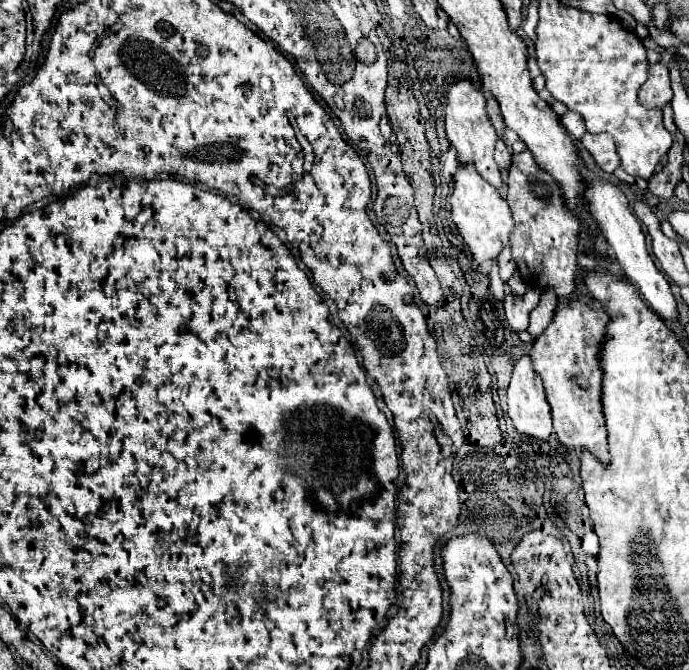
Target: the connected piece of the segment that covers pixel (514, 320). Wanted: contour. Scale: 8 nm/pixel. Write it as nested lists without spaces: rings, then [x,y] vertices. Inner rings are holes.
[[[527,287],[527,293],[523,297],[515,297],[515,295],[507,295],[505,297],[505,317],[511,325],[511,331],[521,333],[527,329],[529,325],[529,313],[537,307],[541,297],[541,291],[533,291],[531,287]]]

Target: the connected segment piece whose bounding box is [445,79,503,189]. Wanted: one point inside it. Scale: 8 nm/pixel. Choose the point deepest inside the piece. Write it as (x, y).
(468, 128)

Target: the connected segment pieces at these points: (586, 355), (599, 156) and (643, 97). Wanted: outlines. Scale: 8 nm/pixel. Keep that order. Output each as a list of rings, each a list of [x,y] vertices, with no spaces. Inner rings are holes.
[[[565,305],[555,313],[545,333],[535,339],[529,351],[533,369],[543,381],[547,401],[553,411],[553,431],[557,433],[559,443],[579,453],[591,453],[605,467],[609,465],[609,449],[601,405],[603,369],[597,357],[601,353],[607,323],[609,315],[605,311],[591,309],[591,315],[585,317],[585,311],[579,305]]]
[[[585,133],[581,143],[605,173],[613,173],[619,167],[615,141],[613,141],[613,137],[609,133],[599,133],[599,135]]]
[[[651,65],[649,67],[649,77],[639,89],[639,101],[647,109],[661,109],[673,99],[671,83],[669,83],[669,73],[665,71],[665,65]]]

